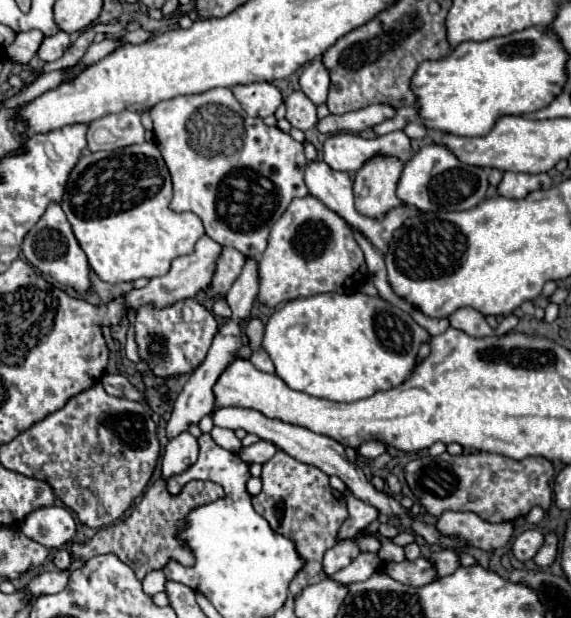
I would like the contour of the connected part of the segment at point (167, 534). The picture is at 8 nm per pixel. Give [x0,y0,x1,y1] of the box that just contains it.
[71,479,225,579]

